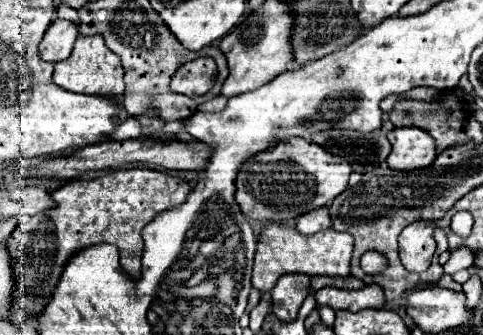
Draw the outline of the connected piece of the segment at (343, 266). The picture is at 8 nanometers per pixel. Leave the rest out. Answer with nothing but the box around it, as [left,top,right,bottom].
[252,224,354,292]

